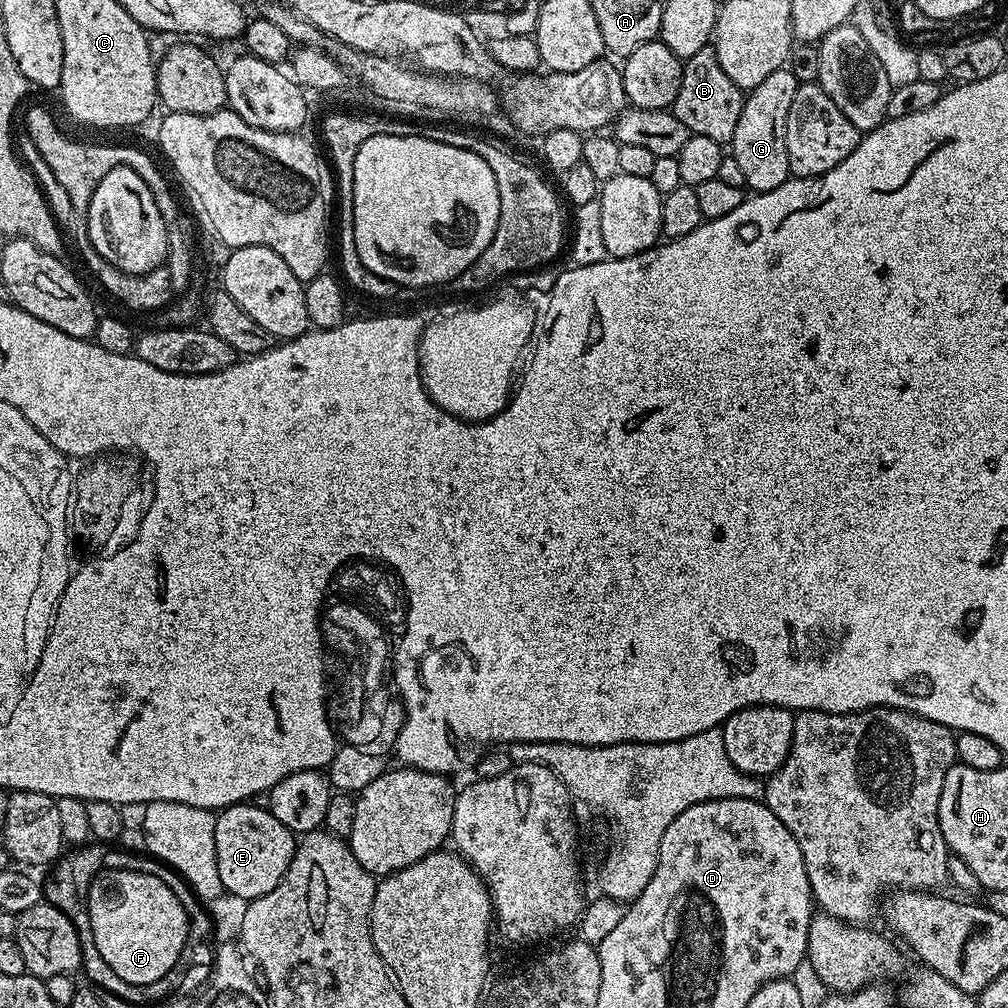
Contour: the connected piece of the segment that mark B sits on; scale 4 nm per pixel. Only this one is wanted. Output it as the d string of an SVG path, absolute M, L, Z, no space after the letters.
M709 46L698 50L689 60L683 61L681 89L673 101L670 110L686 126L691 135L712 138L714 142L728 146L734 138L734 130L738 127L738 118L742 118L742 106L746 99L745 89L739 88L726 76L726 70L716 57L715 47Z

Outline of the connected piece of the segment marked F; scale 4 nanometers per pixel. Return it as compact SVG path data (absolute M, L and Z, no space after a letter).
M113 866L105 867L103 870L97 871L88 882L88 921L90 922L90 930L94 938L94 946L98 950L98 954L102 954L102 962L106 962L106 966L110 966L110 970L114 970L114 974L118 978L122 978L125 986L141 986L156 982L163 975L169 974L170 970L174 970L179 962L183 947L186 945L188 932L188 915L186 910L182 910L182 902L178 902L177 896L170 891L170 886L162 882L161 878L155 877L154 874L139 873L138 870L116 869Z

